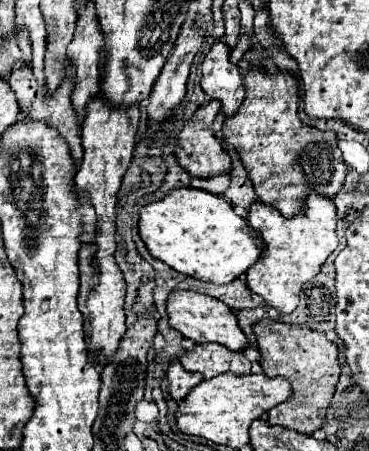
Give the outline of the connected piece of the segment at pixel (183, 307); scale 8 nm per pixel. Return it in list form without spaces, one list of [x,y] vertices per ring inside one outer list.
[[[176,292],[176,294],[170,294],[170,300],[166,302],[166,310],[168,310],[170,326],[178,330],[184,338],[194,340],[196,344],[216,342],[234,352],[250,346],[246,334],[238,326],[236,314],[230,310],[230,306],[226,306],[224,302],[218,302],[216,298],[208,298],[206,294],[198,294],[198,292]]]

